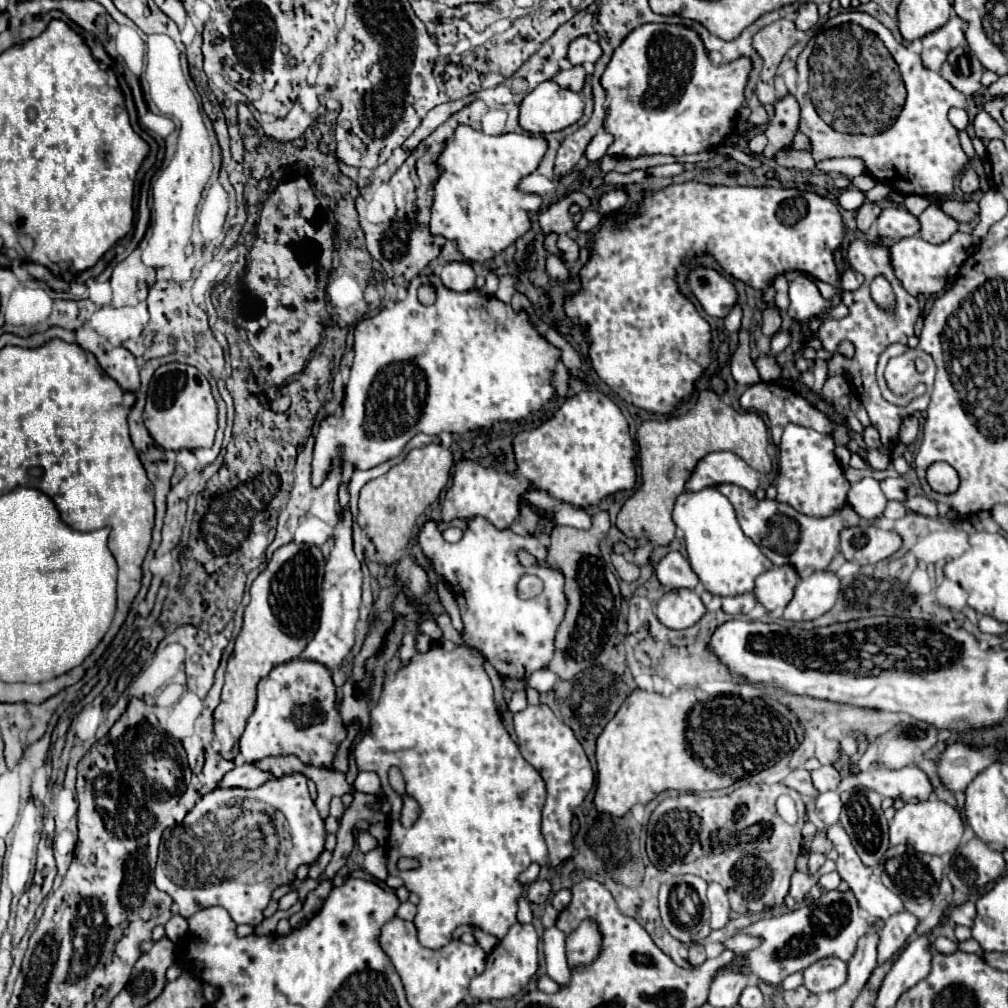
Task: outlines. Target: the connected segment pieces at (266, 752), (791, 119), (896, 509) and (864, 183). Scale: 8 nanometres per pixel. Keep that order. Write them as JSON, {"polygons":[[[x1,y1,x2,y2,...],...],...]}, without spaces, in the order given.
{"polygons":[[[297,657,275,665,259,683,255,711,247,719,247,727,239,739,241,755,251,765,271,755,295,755,303,761,313,757,313,767,331,769,339,743,347,737,337,701,339,695,331,671,321,663]],[[785,95,775,103,775,115,765,131,769,145,765,147,763,157,771,159,777,151,789,147,797,127,799,127,799,103,793,95]],[[889,501,881,517,887,517,887,519,893,519,895,521,895,519,905,517,905,513,907,513,907,509,905,509,905,505,901,501]],[[862,174,860,176,854,177,849,182,851,185,854,185,862,192,866,192,872,189,876,185,876,181,869,175]]]}

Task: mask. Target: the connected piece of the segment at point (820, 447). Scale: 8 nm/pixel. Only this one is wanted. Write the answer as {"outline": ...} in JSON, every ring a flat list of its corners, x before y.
{"outline":[[787,425,779,445,779,477,777,477,777,501,789,503,799,513,825,517,839,511,847,503,849,481,843,477,843,469,833,453,835,443,831,435,821,435,801,425]]}

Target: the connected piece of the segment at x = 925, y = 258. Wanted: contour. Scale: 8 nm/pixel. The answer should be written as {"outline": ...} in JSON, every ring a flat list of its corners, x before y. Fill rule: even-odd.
{"outline":[[955,233,949,241,941,243,941,245,931,245,927,241,923,241,919,235,915,237,907,237,901,239,897,243,891,245,891,263,895,269,895,275,899,277,899,281,903,283,905,291,911,295,937,295,943,289,947,289,949,285,949,271,955,267,961,267,961,263,965,261,967,255,967,247,973,243,969,233]]}

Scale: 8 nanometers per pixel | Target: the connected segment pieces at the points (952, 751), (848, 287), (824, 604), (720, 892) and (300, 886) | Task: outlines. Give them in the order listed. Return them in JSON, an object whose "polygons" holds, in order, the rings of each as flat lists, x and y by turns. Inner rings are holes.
{"polygons":[[[953,743,941,755,937,771,941,781,951,791,965,791,965,787,975,779,975,775,995,761,995,755,997,751,991,747,973,749,963,743]],[[847,269,847,271,841,275,841,281,839,281,841,289,845,289,845,291,855,291,855,289,859,289,861,283,863,283,863,275,855,273,853,269]],[[815,571,803,579,783,611,785,621,813,621,827,613,839,595,839,579,831,571]],[[709,883,707,899,711,907,711,929,721,929,729,921,729,899,719,883]],[[295,879,291,885,295,887,295,891,297,891,297,895,301,897,301,899,305,899,305,895,311,891,311,889,315,889,317,887,317,879]]]}

